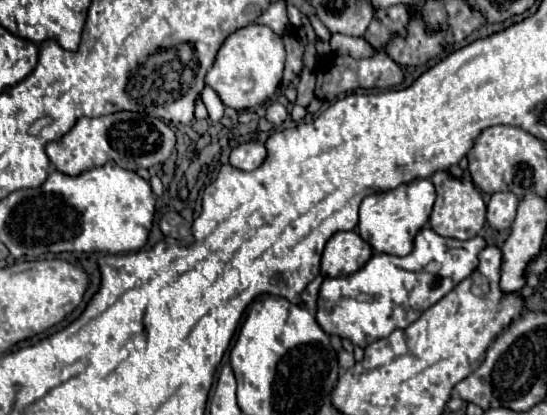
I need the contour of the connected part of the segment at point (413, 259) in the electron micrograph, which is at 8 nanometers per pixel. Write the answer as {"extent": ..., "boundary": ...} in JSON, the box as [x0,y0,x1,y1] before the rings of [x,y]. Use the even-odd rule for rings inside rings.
{"extent":[319,226,485,348],"boundary":[[[425,226],[417,238],[413,252],[409,256],[391,256],[391,254],[379,254],[375,252],[371,260],[359,268],[355,274],[349,276],[337,276],[337,278],[325,278],[319,288],[319,326],[327,330],[327,334],[337,334],[341,338],[349,338],[353,344],[365,348],[367,344],[375,342],[377,338],[387,338],[397,328],[407,328],[411,322],[417,320],[421,312],[431,308],[435,302],[439,302],[447,292],[451,292],[461,280],[473,274],[477,268],[477,254],[483,250],[485,240],[475,236],[471,240],[453,240],[443,238],[437,232],[433,232],[429,226]]]}

